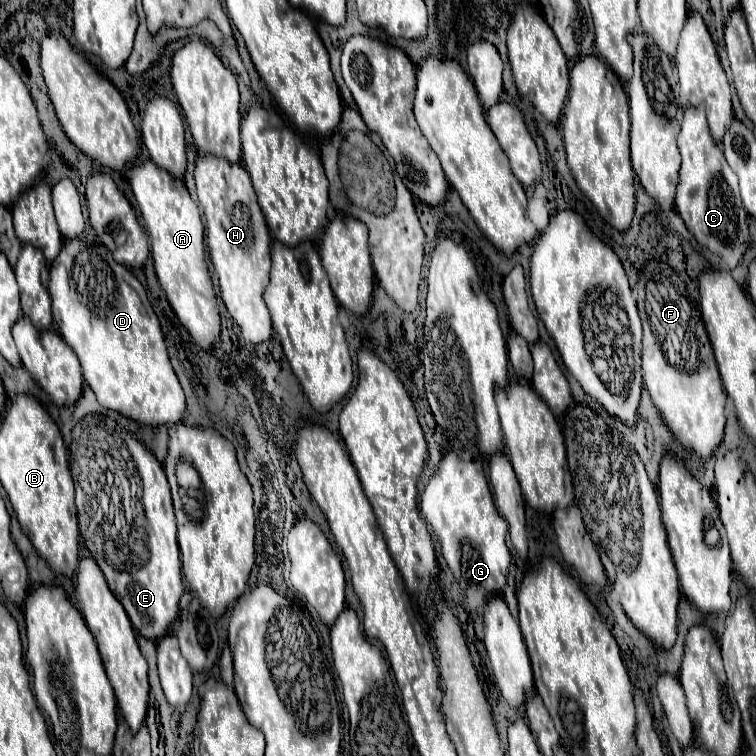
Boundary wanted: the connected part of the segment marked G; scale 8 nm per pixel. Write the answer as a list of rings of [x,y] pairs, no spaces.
[[[444,453],[438,473],[430,479],[420,495],[420,511],[440,539],[442,557],[462,587],[468,609],[482,615],[488,599],[504,591],[512,561],[512,553],[506,547],[508,525],[496,511],[482,467],[454,461],[450,453]]]

